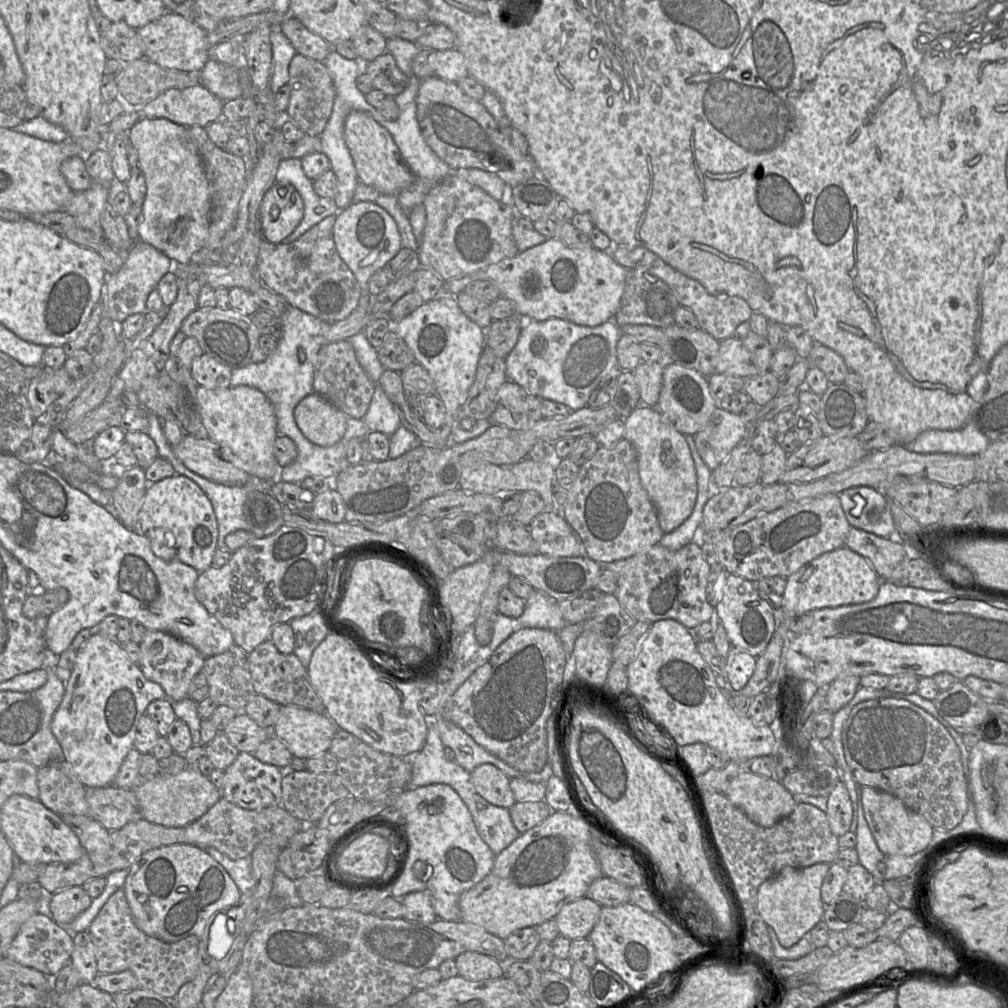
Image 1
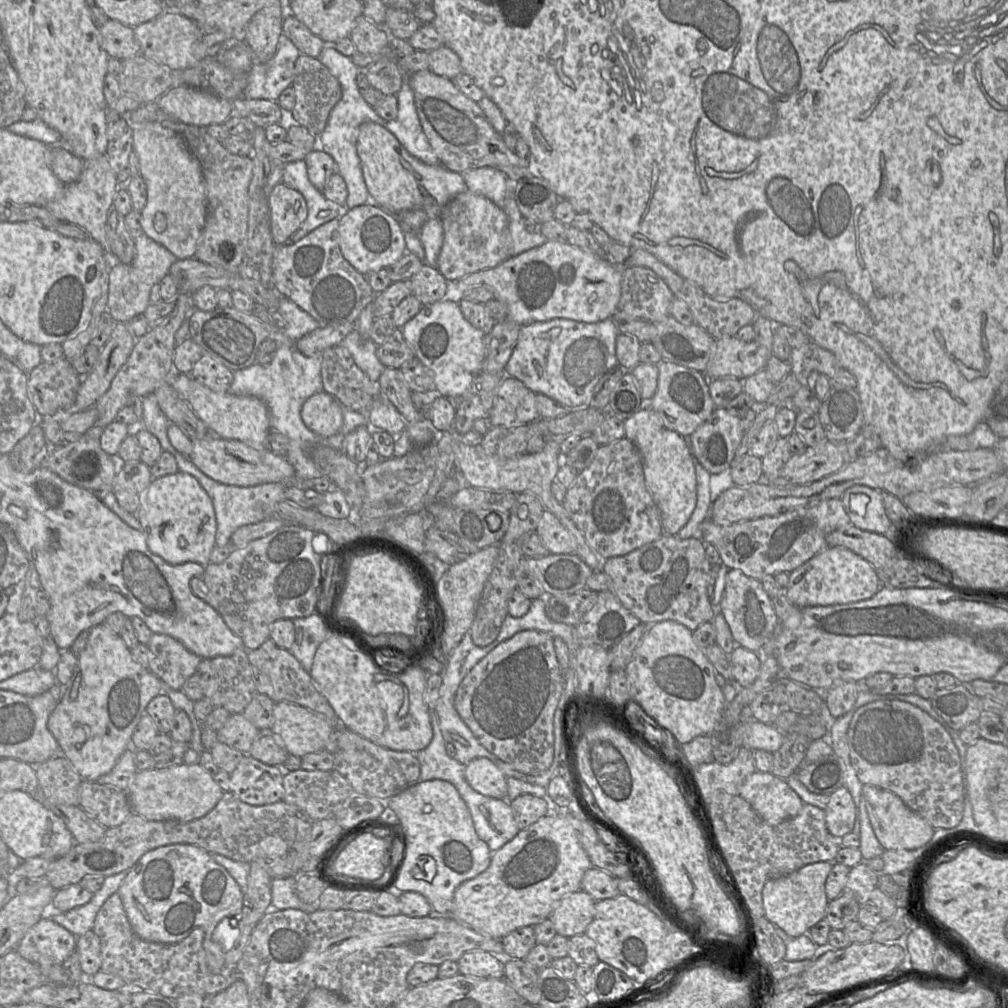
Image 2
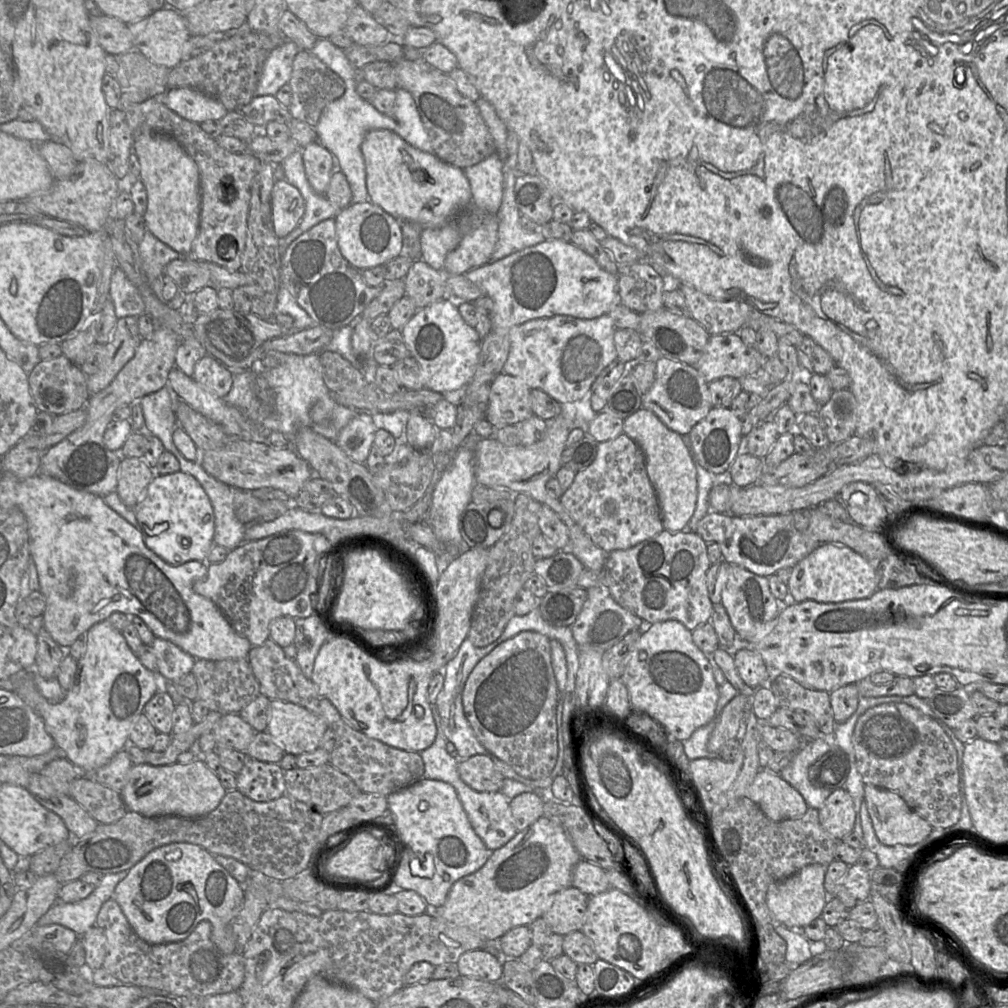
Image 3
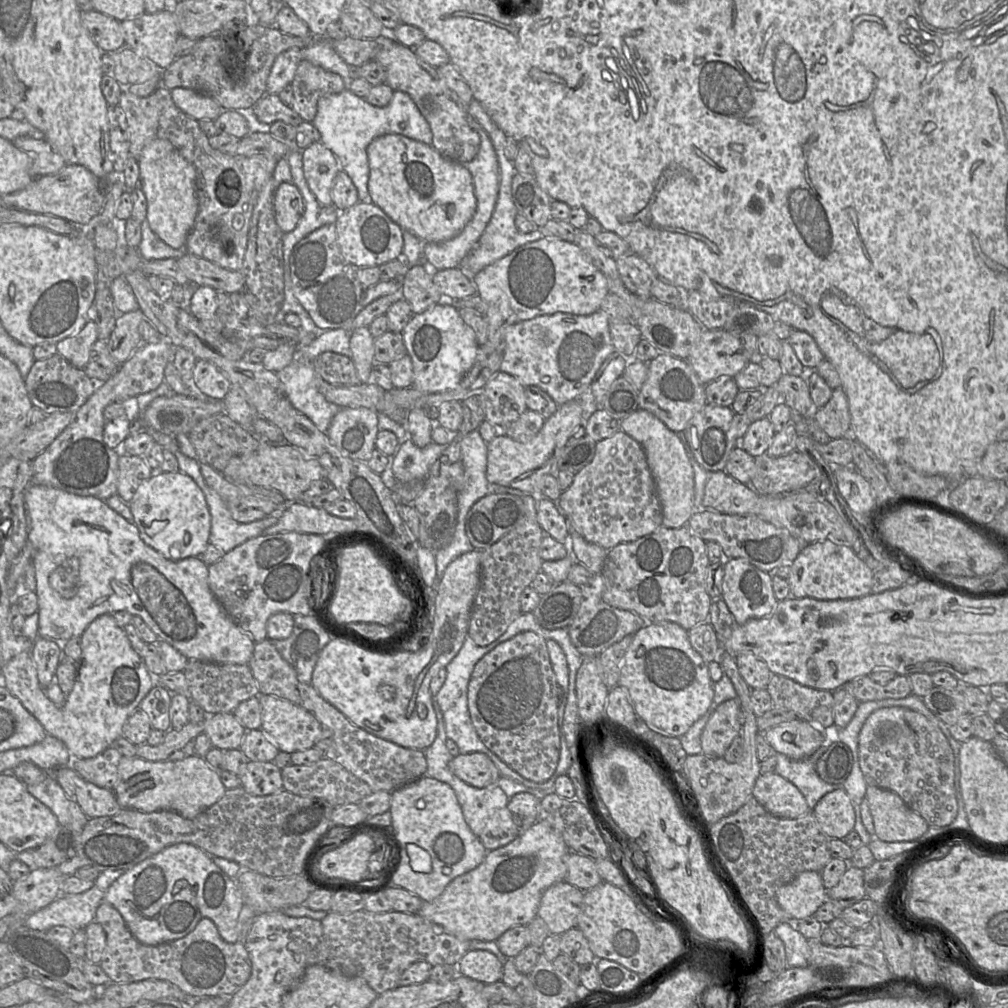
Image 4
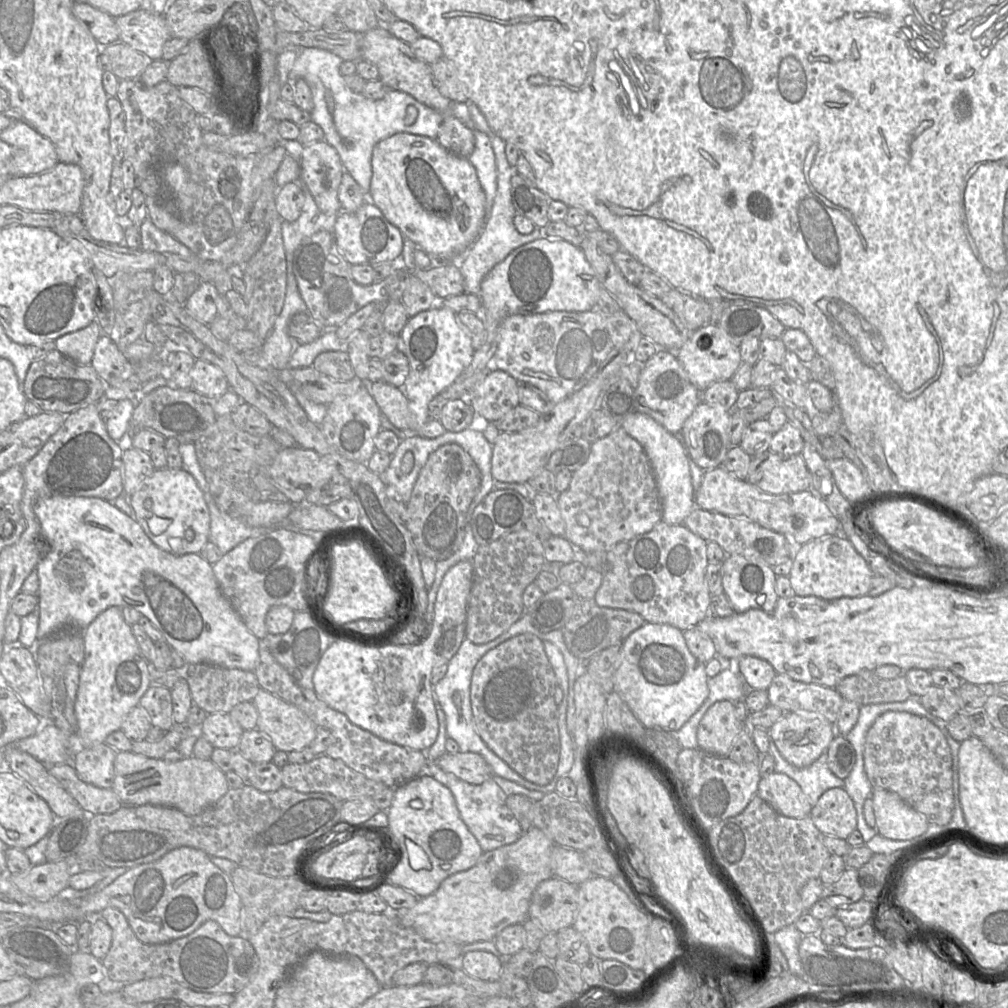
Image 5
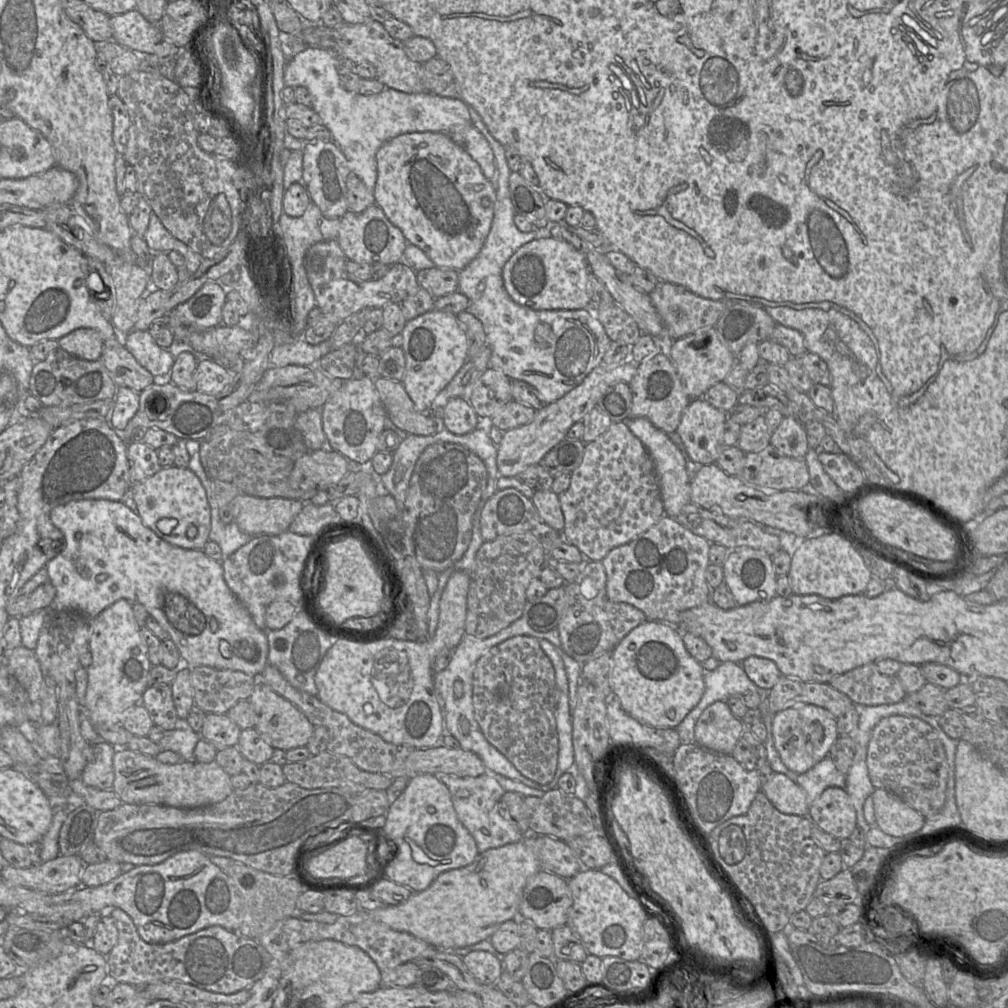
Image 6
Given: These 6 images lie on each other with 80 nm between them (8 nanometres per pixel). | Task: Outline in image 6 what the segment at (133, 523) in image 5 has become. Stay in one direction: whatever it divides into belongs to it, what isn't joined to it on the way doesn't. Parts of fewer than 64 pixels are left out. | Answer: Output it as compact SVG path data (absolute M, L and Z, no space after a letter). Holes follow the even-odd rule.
M83 499L74 500L66 504L54 507L50 512L50 520L64 535L65 545L63 549L52 558L45 566L48 573L48 582L56 589L55 597L48 607L53 612L75 612L85 618L94 618L102 610L120 599L126 599L131 604L139 603L145 607L149 616L153 617L159 625L169 634L169 638L175 643L183 665L189 669L198 666L207 666L219 670L241 671L253 677L259 677L268 663L268 640L264 631L260 630L252 620L247 609L236 598L227 586L223 567L220 561L208 557L203 550L184 549L171 545L157 536L151 529L146 527L138 514L128 508L122 501L108 499Z

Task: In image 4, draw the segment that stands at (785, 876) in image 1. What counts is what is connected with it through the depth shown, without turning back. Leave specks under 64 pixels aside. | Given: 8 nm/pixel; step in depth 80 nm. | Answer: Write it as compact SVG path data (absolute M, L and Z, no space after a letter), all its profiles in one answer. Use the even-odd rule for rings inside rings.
M803 871L789 883L778 888L776 900L791 920L801 920L813 916L826 900L821 873Z

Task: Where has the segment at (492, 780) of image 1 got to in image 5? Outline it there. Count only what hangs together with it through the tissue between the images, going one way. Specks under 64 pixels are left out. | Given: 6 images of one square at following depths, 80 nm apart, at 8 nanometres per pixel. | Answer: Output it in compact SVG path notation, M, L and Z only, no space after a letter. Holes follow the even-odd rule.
M446 752L436 760L436 765L443 771L473 785L480 785L489 779L493 779L494 776L485 759L473 752L455 754Z

